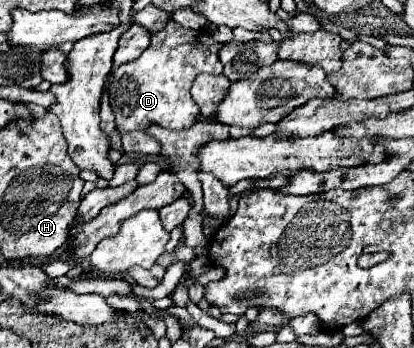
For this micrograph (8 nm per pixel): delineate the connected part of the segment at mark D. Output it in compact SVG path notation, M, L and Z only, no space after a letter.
M169 24L151 34L149 48L133 62L121 64L109 74L109 100L115 112L117 130L145 130L149 124L159 124L171 130L183 130L195 124L199 108L189 94L197 74L207 72L219 76L223 64L219 62L219 46L207 48L199 42L199 32Z

